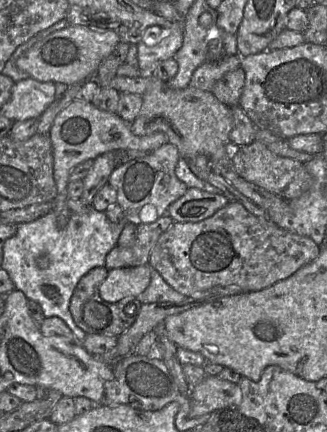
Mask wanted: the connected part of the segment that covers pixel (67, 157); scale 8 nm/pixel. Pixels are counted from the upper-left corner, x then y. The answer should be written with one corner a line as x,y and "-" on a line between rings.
72,101
54,119
49,136
53,150
53,173
57,187
57,195
52,201
52,212
59,228
65,228
72,216
68,208
67,189
71,171
86,160
94,160
98,156
115,150
139,150
151,152
167,143
163,133
136,136
131,132
131,123
123,120
118,114
106,112
95,107
91,102

